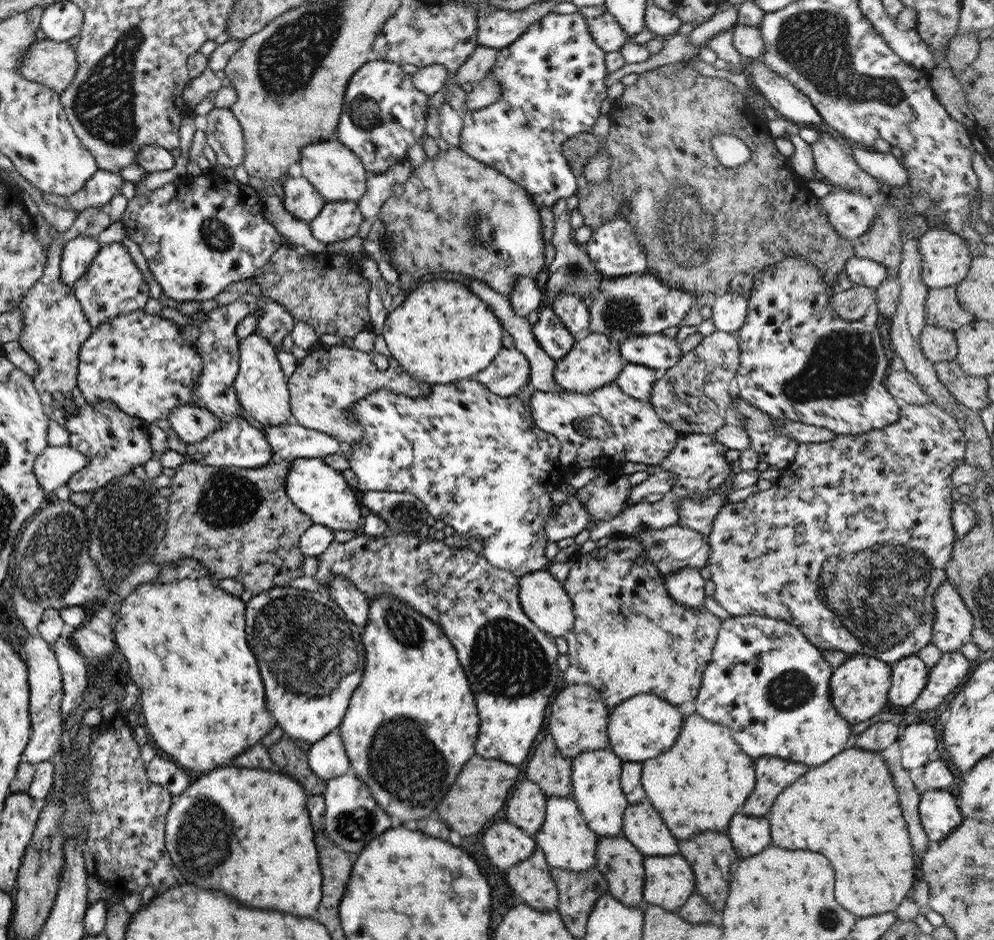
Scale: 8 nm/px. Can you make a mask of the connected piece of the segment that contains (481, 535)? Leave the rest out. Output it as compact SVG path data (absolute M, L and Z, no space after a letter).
M474 378L452 381L447 384L430 384L429 392L423 396L410 397L395 394L387 389L377 389L370 392L366 397L351 408L351 415L358 420L358 425L363 429L363 436L359 440L349 444L348 453L345 458L348 469L354 473L357 479L357 492L379 491L407 493L418 498L425 507L429 516L434 520L441 520L445 525L451 526L458 535L471 535L481 540L481 552L485 560L495 568L508 570L517 578L529 572L535 572L546 568L550 560L543 555L547 537L544 535L544 524L549 511L554 507L549 499L549 492L563 482L565 476L560 468L558 456L560 451L559 441L547 432L543 432L532 422L531 410L527 402L521 402L517 396L500 397L487 390Z

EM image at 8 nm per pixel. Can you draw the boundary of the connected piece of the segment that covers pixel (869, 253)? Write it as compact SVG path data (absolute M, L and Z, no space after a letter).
M888 195L879 197L871 226L851 242L855 257L885 265L886 278L897 275L902 259L901 222L893 201L894 198Z

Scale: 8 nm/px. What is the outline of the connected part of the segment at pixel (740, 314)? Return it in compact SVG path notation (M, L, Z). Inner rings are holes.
M721 292L711 306L714 327L719 332L736 333L747 316L748 298L735 292Z

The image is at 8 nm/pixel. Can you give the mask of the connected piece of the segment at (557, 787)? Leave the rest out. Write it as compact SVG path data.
M549 734L533 748L533 754L525 766L525 779L533 782L546 797L571 795L571 761L565 760L555 749Z

